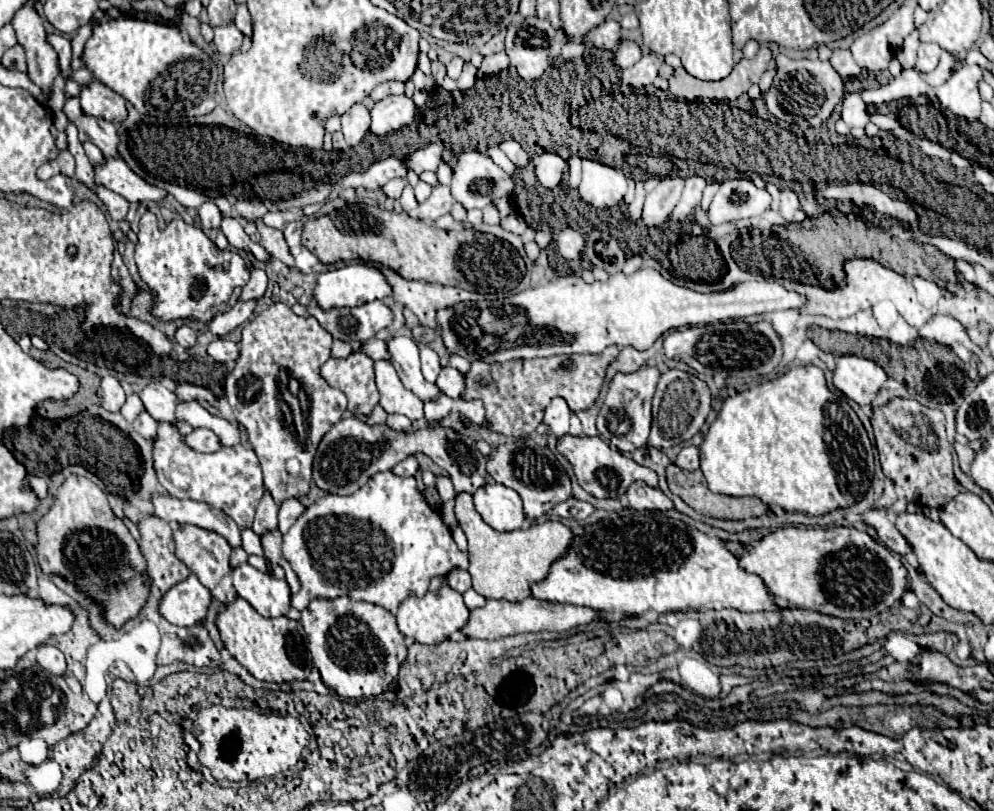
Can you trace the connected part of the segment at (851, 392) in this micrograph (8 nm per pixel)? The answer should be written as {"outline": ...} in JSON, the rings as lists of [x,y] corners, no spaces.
{"outline":[[[854,354],[836,358],[834,386],[860,406],[870,404],[886,380],[886,372],[874,360]]]}

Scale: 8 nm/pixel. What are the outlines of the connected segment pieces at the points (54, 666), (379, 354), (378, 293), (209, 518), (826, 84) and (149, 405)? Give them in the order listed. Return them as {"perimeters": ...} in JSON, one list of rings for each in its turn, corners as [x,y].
{"perimeters":[[[[48,644],[38,648],[38,664],[44,670],[48,670],[50,674],[56,674],[56,676],[64,674],[64,670],[66,670],[64,654],[56,646],[48,646]]],[[[366,340],[366,342],[360,342],[360,352],[364,352],[366,356],[370,356],[372,360],[380,360],[380,358],[390,358],[388,350],[386,350],[386,342],[384,340]]],[[[362,262],[346,264],[342,268],[322,272],[314,288],[314,298],[322,310],[340,308],[340,306],[360,306],[372,300],[386,300],[390,296],[392,296],[392,286],[386,282],[386,276],[378,268],[362,264]]],[[[152,496],[154,514],[166,522],[194,524],[216,534],[222,534],[230,546],[240,546],[240,530],[236,522],[222,510],[194,500],[180,500],[174,496]]],[[[778,56],[778,76],[774,78],[770,90],[766,92],[766,108],[778,120],[788,124],[796,124],[798,120],[806,120],[810,126],[818,126],[832,114],[834,106],[840,102],[844,94],[844,84],[838,72],[830,62],[824,60],[788,60],[786,56]]],[[[150,382],[140,390],[140,400],[144,404],[144,410],[154,418],[154,420],[166,420],[166,422],[176,422],[182,434],[190,434],[190,430],[194,430],[190,424],[178,422],[174,416],[174,404],[176,404],[176,396],[172,390],[164,388],[162,384]]]]}

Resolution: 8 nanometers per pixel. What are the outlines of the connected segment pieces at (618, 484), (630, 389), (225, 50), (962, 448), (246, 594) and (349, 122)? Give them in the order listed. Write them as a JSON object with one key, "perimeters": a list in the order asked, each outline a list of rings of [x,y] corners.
{"perimeters":[[[[562,436],[556,444],[556,450],[570,462],[574,476],[578,480],[578,484],[594,494],[596,498],[618,498],[626,492],[626,488],[636,482],[636,480],[644,480],[648,486],[658,486],[658,476],[654,474],[654,470],[636,464],[632,458],[626,458],[624,454],[620,454],[618,450],[610,448],[604,440],[600,438],[590,438],[590,436]]],[[[642,366],[630,374],[624,374],[624,372],[614,374],[608,394],[604,398],[604,404],[600,408],[596,426],[600,436],[610,444],[614,444],[620,452],[632,452],[648,444],[648,434],[652,424],[650,404],[652,404],[658,378],[660,378],[660,370],[656,366]]],[[[230,22],[226,26],[214,28],[214,44],[220,54],[234,54],[242,44],[242,32]]],[[[956,442],[954,448],[956,448],[956,454],[958,454],[958,462],[960,462],[962,472],[968,474],[970,472],[970,464],[974,460],[974,450],[968,444],[960,444],[960,442]]],[[[248,562],[234,568],[232,576],[238,596],[246,598],[262,616],[274,618],[286,614],[290,606],[290,586],[286,580],[276,580]]],[[[354,104],[346,114],[342,114],[342,132],[348,146],[360,144],[368,130],[370,130],[370,110],[364,104]]]]}

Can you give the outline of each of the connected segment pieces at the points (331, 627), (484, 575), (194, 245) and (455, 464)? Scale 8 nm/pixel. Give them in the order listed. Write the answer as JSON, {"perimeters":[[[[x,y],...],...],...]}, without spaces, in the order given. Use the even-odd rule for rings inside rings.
{"perimeters":[[[[346,596],[334,600],[316,598],[314,602],[310,602],[306,610],[302,610],[300,622],[308,636],[314,666],[320,670],[324,684],[332,688],[338,696],[342,698],[376,696],[388,690],[392,682],[396,682],[398,668],[406,660],[406,644],[404,644],[404,636],[396,628],[396,618],[382,606],[370,602],[354,602],[352,598]]],[[[456,494],[454,514],[468,538],[468,572],[472,576],[472,588],[484,598],[504,598],[510,602],[520,602],[530,596],[530,584],[546,576],[550,564],[560,558],[570,540],[572,532],[554,520],[532,524],[530,528],[520,528],[512,532],[498,532],[490,528],[480,514],[474,510],[470,494]]],[[[146,212],[140,220],[140,232],[134,252],[142,280],[156,292],[154,314],[162,320],[194,318],[212,320],[220,312],[228,312],[240,296],[240,288],[250,274],[244,260],[232,250],[220,250],[198,226],[174,218],[164,230],[158,228],[156,216]]],[[[358,416],[342,418],[324,434],[314,456],[312,478],[318,488],[346,496],[364,486],[368,476],[374,476],[382,470],[392,470],[398,462],[418,452],[430,456],[450,474],[456,492],[472,494],[486,484],[486,458],[478,452],[476,442],[466,434],[460,434],[442,424],[426,424],[416,432],[398,432],[388,428],[386,424],[370,426]]]]}

